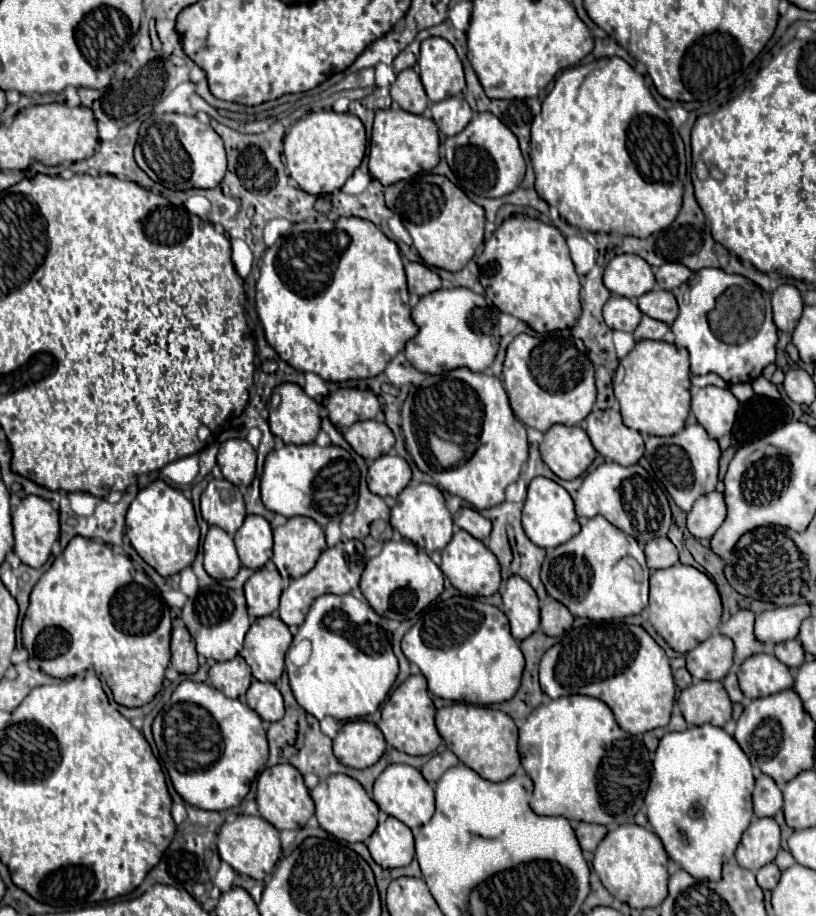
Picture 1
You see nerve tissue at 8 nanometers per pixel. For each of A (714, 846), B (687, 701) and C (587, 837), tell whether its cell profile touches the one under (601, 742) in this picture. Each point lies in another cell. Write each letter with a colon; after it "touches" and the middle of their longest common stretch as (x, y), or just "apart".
A: touches (649, 781)
B: apart
C: touches (589, 822)

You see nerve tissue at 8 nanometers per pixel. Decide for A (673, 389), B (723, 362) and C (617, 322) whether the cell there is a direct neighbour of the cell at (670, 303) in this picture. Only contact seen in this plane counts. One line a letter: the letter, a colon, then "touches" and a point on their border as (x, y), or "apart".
A: apart
B: touches (677, 306)
C: touches (638, 307)

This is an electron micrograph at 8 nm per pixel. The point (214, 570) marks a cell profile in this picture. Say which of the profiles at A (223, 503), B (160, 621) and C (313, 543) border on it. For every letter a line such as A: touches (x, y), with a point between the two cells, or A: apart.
A: touches (222, 529)
B: apart
C: apart

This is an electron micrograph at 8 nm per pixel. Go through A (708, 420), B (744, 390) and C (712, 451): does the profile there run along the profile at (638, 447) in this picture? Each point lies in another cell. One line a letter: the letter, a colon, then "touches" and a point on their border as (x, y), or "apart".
A: apart
B: apart
C: touches (644, 445)

